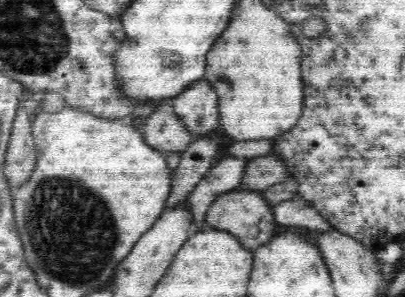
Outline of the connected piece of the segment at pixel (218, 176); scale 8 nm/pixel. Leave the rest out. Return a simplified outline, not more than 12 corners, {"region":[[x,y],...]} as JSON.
{"region":[[223,157],[187,197],[191,220],[207,228],[217,197],[240,189],[247,158]]}

